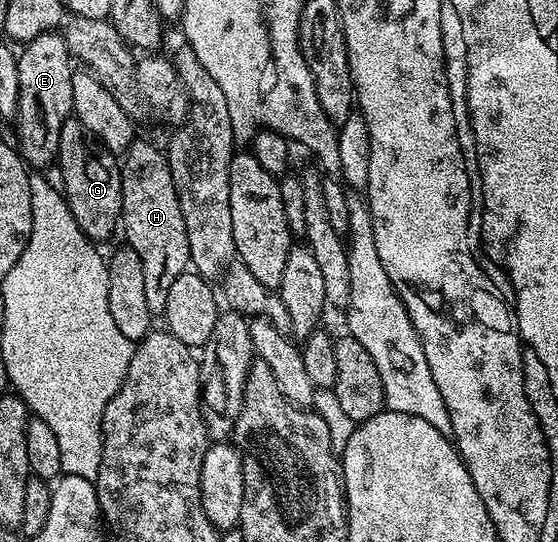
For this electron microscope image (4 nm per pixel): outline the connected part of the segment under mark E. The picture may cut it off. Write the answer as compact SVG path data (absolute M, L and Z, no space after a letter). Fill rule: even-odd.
M55 30L45 32L36 38L25 41L23 52L17 53L20 70L20 102L18 103L18 141L16 147L25 163L34 170L46 170L58 158L60 146L60 129L64 122L71 119L72 78L74 72L72 57L66 45L65 35Z

